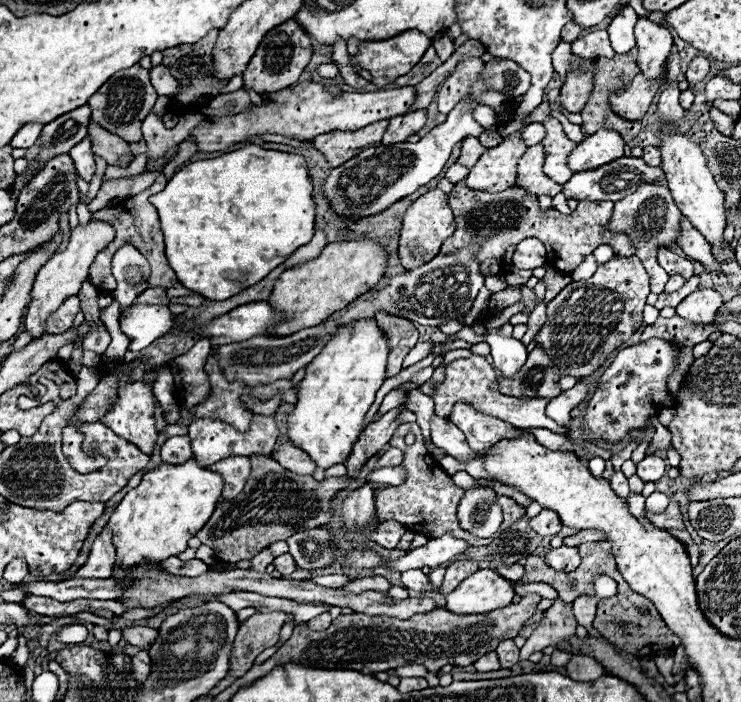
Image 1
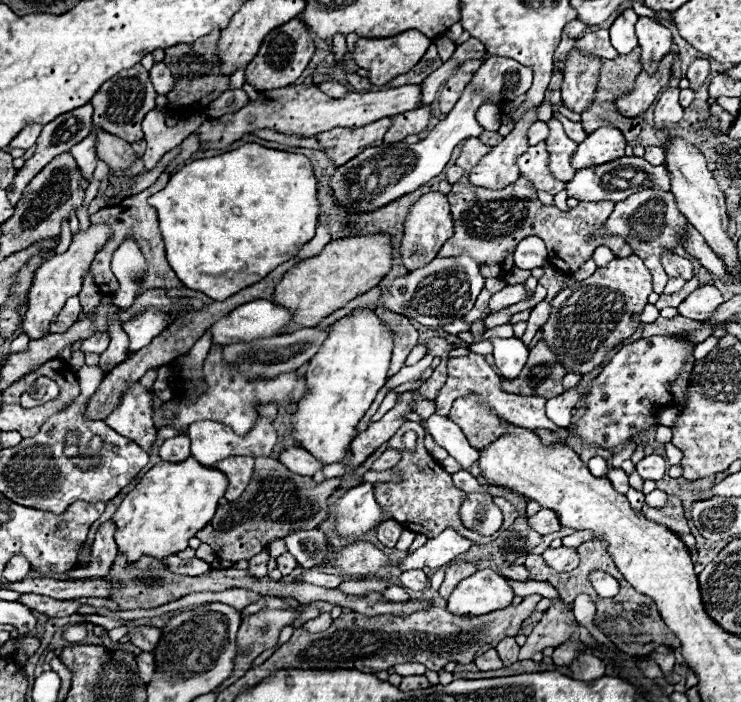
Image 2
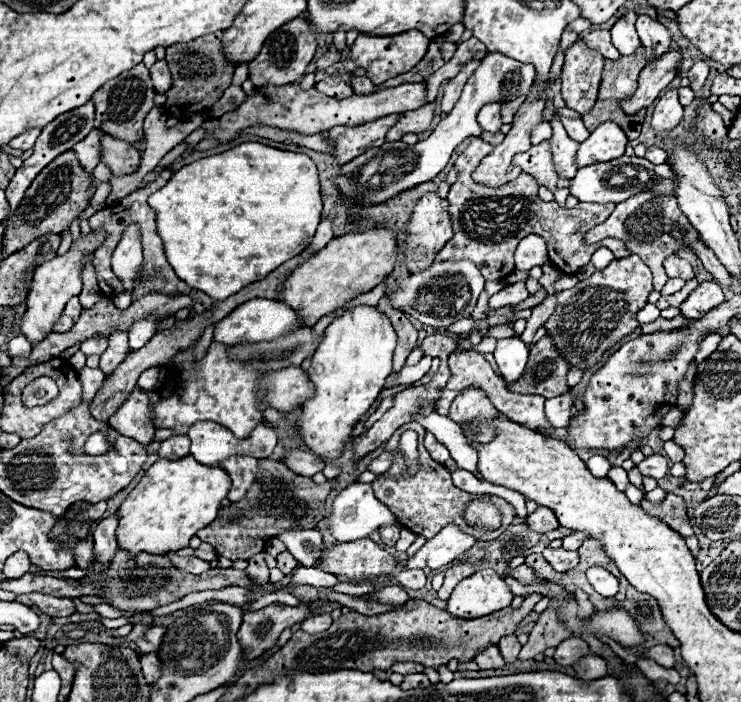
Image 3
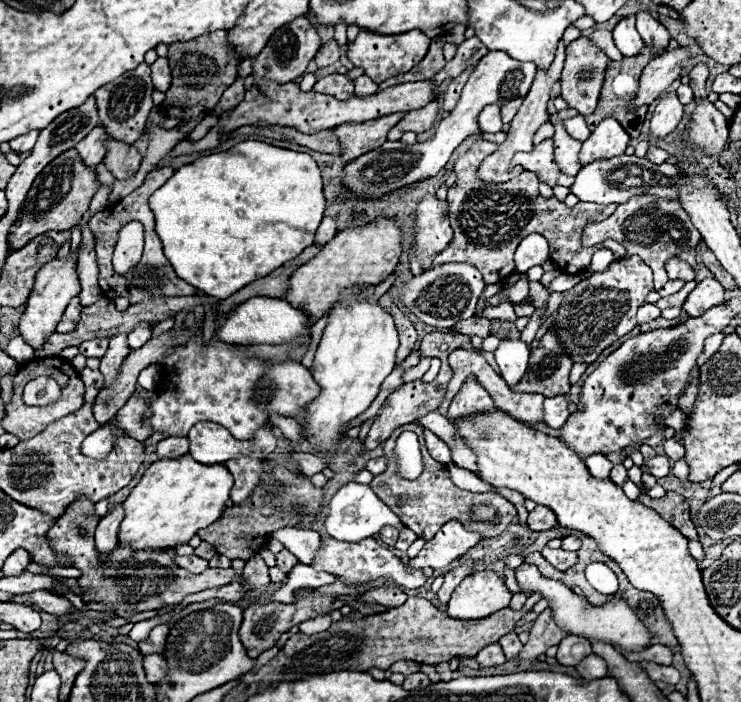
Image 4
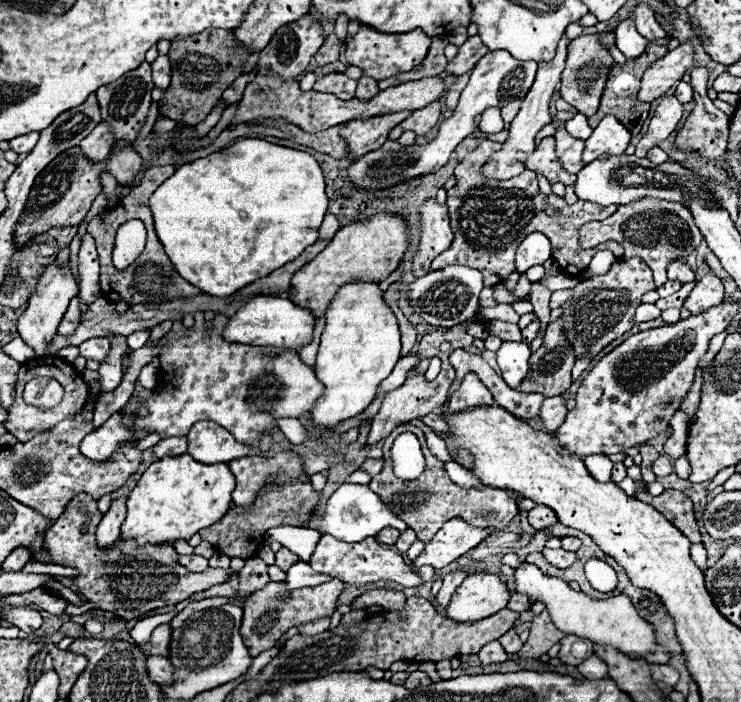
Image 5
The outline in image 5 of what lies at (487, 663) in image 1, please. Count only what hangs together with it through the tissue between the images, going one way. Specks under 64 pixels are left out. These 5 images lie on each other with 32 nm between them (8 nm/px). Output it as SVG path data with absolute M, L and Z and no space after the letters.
M492 640L486 646L482 646L478 656L480 656L482 664L500 664L500 662L508 660L508 654L504 652L504 648L500 646L498 640Z

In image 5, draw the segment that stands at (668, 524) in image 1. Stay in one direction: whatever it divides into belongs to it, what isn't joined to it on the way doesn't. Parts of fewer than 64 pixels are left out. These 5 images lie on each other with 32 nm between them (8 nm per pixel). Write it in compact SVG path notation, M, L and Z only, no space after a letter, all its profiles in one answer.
M642 479L636 481L635 485L636 499L652 504L658 512L662 512L668 520L672 520L674 526L678 526L678 530L682 530L682 534L690 538L690 542L696 542L696 544L702 542L696 510L688 496L676 490L664 490L660 496L650 496Z

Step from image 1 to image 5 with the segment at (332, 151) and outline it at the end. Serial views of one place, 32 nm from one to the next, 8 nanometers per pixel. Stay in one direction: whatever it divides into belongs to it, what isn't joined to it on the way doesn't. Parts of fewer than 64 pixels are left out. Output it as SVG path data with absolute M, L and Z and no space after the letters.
M412 110L390 112L366 120L352 120L350 124L346 124L346 128L342 128L342 136L350 146L350 158L360 158L362 154L378 150L378 146L388 140L390 130L398 126L398 122L406 120L410 114Z

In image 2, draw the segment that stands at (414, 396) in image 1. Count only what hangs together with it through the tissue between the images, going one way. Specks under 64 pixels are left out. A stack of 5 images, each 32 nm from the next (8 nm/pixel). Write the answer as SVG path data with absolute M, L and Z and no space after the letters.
M418 396L418 398L416 398L416 404L414 404L414 410L420 414L420 418L428 418L430 414L434 414L434 402L422 400L422 398Z

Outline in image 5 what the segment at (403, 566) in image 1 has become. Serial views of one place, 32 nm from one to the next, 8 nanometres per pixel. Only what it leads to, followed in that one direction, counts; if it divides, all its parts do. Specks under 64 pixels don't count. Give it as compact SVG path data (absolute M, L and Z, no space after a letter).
M452 518L426 544L412 566L434 566L436 570L444 568L464 556L470 548L476 548L488 534L488 528L474 528L462 518Z

